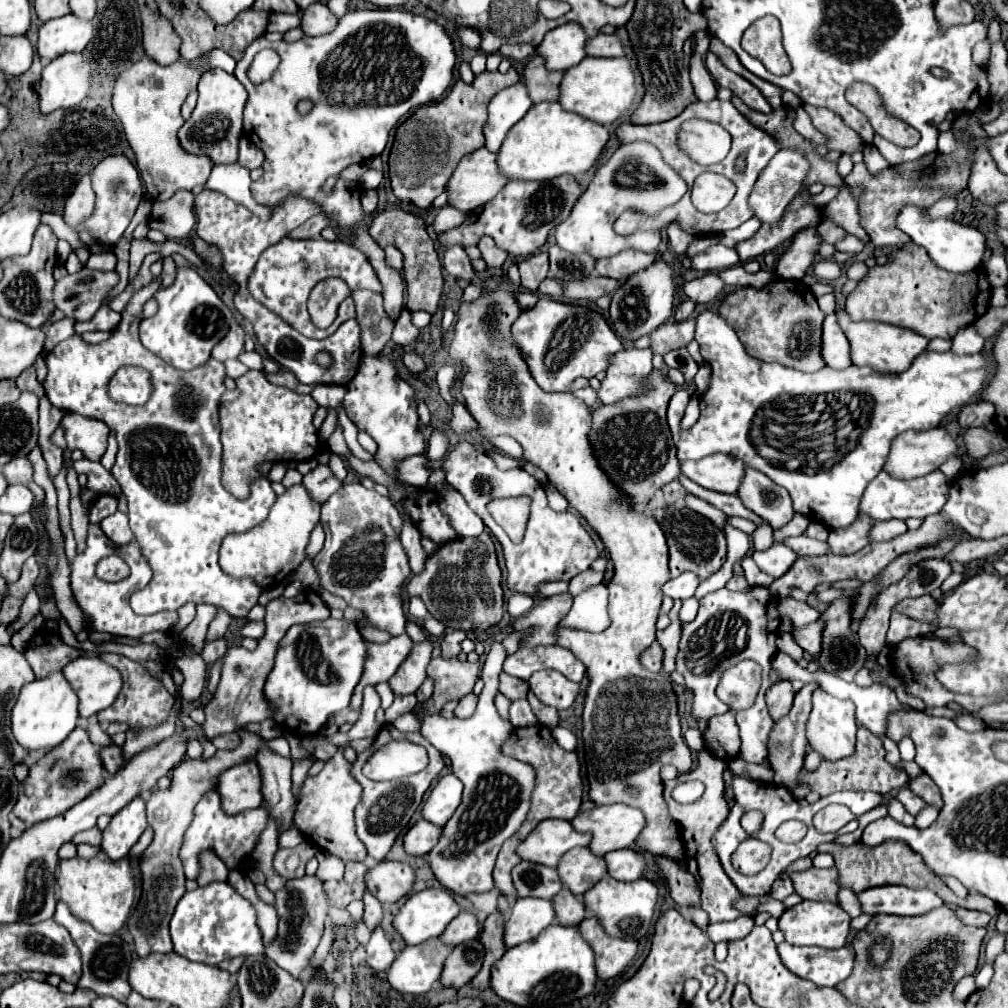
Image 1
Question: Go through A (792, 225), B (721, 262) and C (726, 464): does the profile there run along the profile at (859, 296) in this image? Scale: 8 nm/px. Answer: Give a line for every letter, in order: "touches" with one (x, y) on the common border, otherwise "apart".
A: apart
B: apart
C: apart

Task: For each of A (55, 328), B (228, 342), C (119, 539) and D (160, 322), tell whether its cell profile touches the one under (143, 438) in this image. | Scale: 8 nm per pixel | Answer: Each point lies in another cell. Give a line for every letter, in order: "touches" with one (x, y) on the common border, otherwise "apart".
A: touches (60, 342)
B: touches (216, 359)
C: touches (130, 527)
D: touches (161, 358)

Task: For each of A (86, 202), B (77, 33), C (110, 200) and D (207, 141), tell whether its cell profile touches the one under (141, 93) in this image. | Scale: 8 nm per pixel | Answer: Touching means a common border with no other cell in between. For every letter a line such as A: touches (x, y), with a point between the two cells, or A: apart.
A: apart
B: apart
C: touches (141, 180)
D: touches (187, 150)

